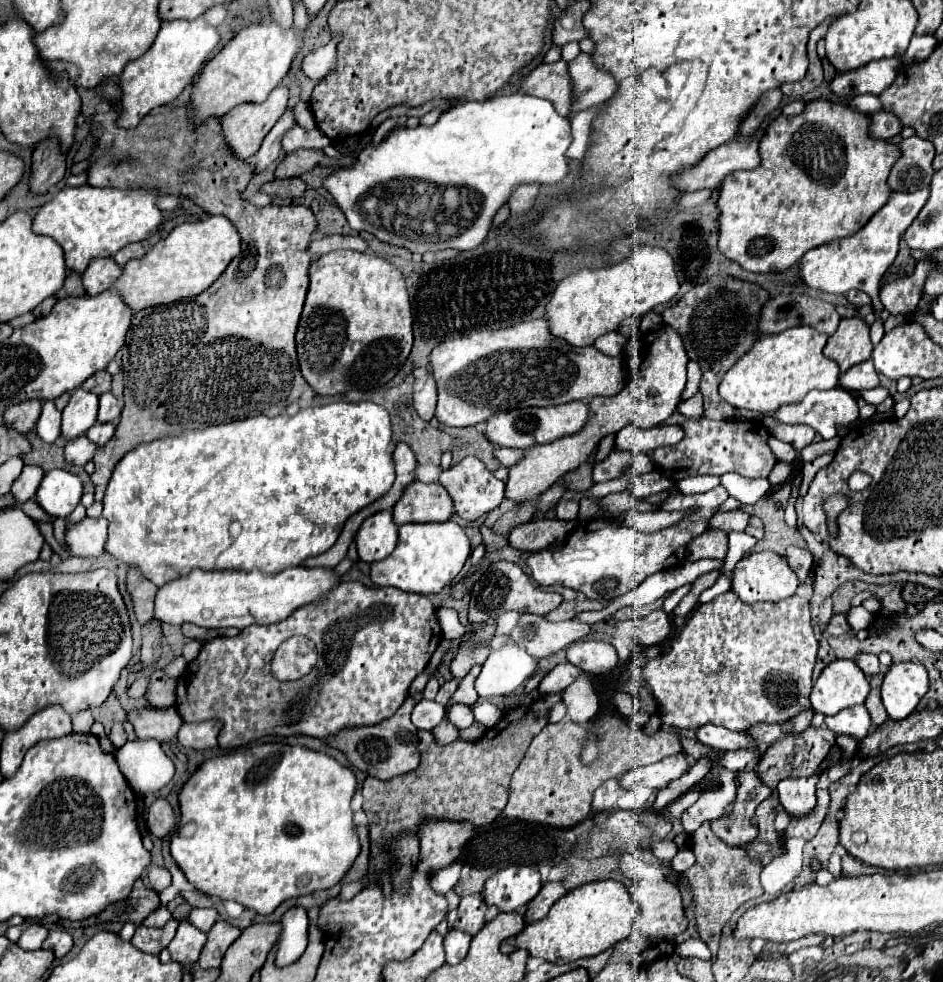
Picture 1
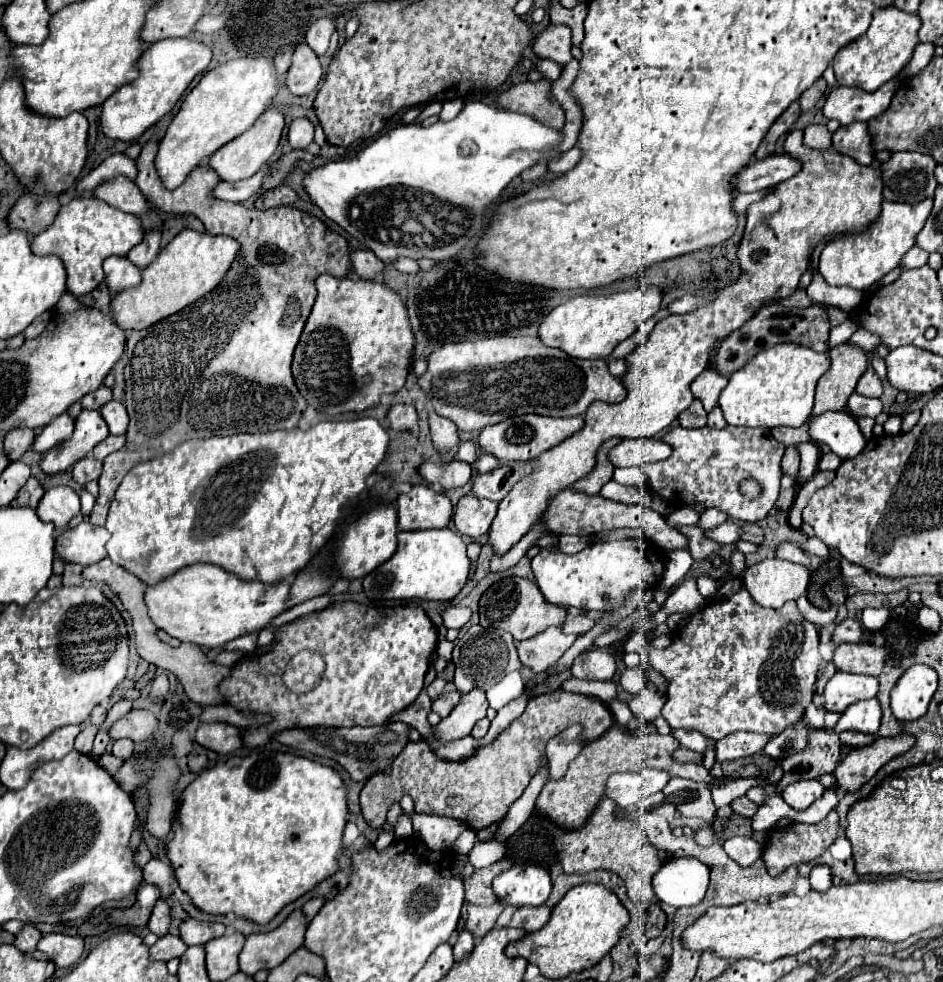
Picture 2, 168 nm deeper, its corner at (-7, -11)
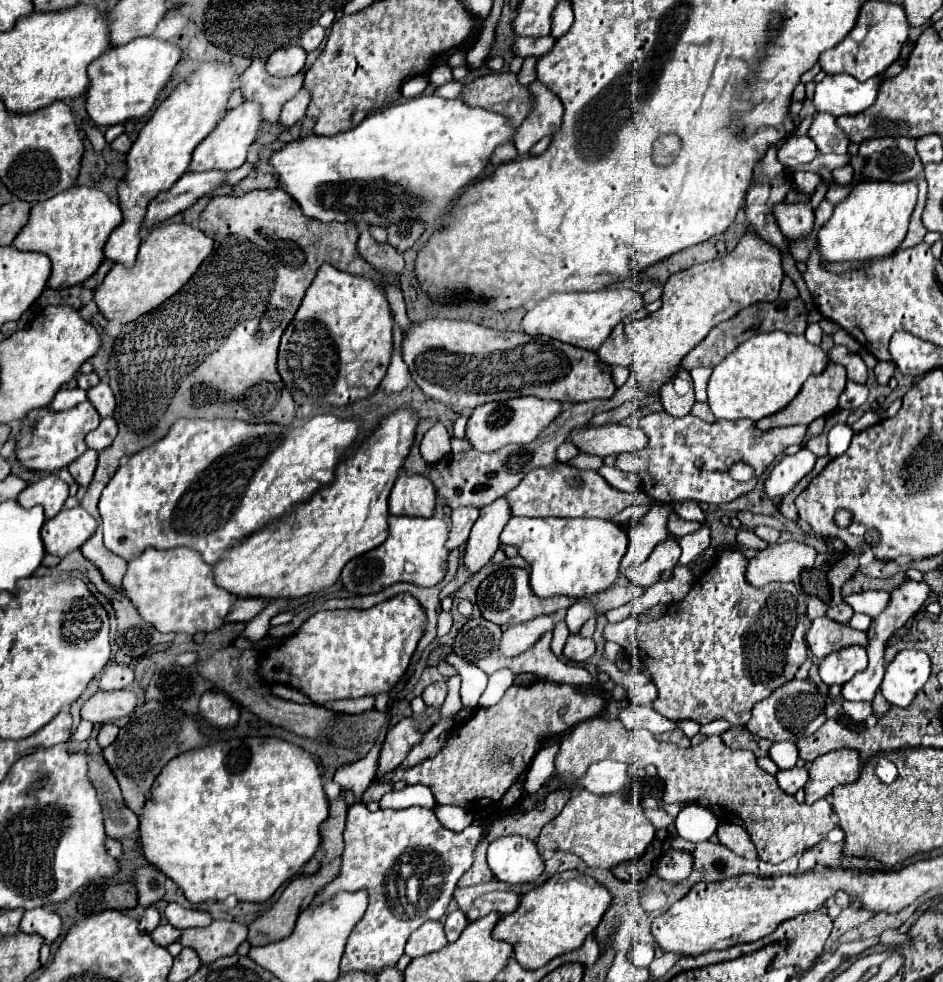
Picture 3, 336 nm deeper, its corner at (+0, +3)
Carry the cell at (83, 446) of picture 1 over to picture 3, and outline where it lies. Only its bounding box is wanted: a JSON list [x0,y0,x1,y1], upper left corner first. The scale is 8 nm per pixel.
[67,449,97,485]

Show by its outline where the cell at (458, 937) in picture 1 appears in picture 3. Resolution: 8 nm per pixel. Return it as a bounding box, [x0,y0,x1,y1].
[445,911,467,943]

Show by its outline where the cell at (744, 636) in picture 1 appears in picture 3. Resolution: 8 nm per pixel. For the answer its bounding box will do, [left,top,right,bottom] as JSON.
[603,551,807,725]

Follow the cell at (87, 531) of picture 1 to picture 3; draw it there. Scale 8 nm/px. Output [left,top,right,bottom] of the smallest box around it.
[41,509,97,557]

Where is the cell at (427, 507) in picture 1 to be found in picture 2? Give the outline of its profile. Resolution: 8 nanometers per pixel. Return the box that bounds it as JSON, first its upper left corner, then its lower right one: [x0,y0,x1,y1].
[396,485,452,531]

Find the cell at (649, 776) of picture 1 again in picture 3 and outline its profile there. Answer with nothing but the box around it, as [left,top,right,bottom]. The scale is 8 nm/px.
[577,759,631,795]

